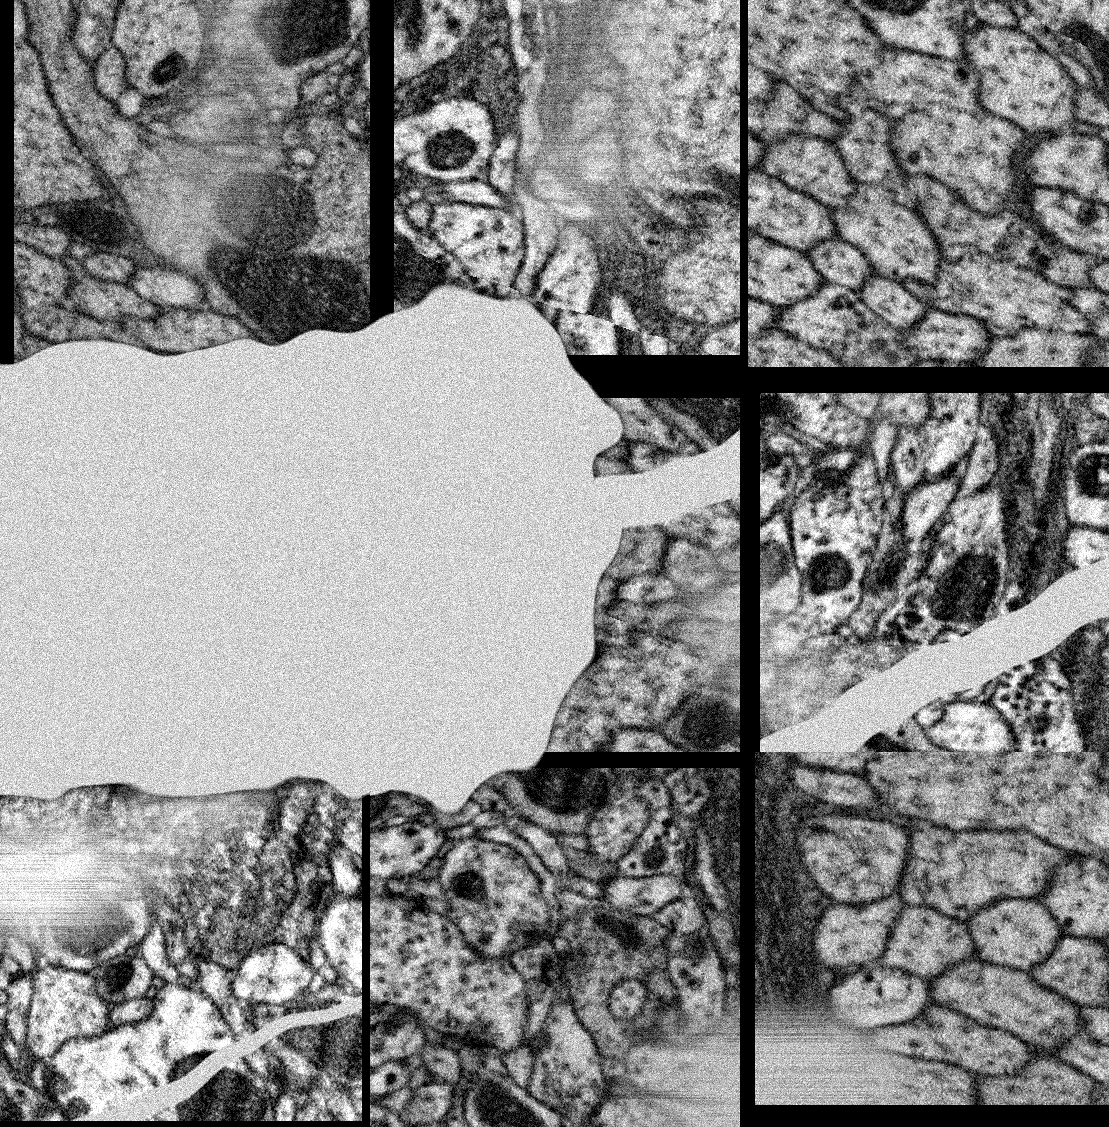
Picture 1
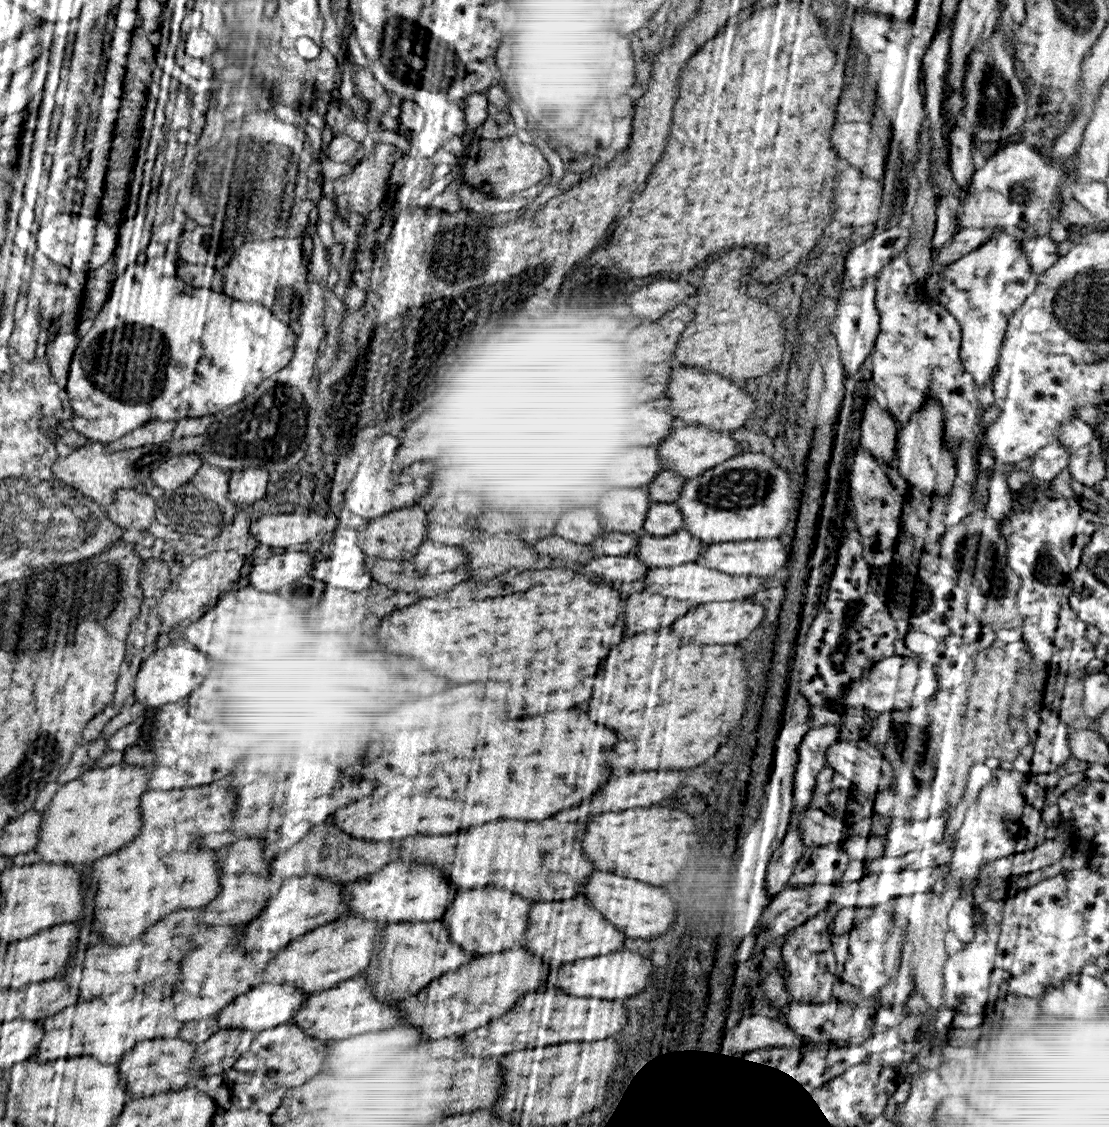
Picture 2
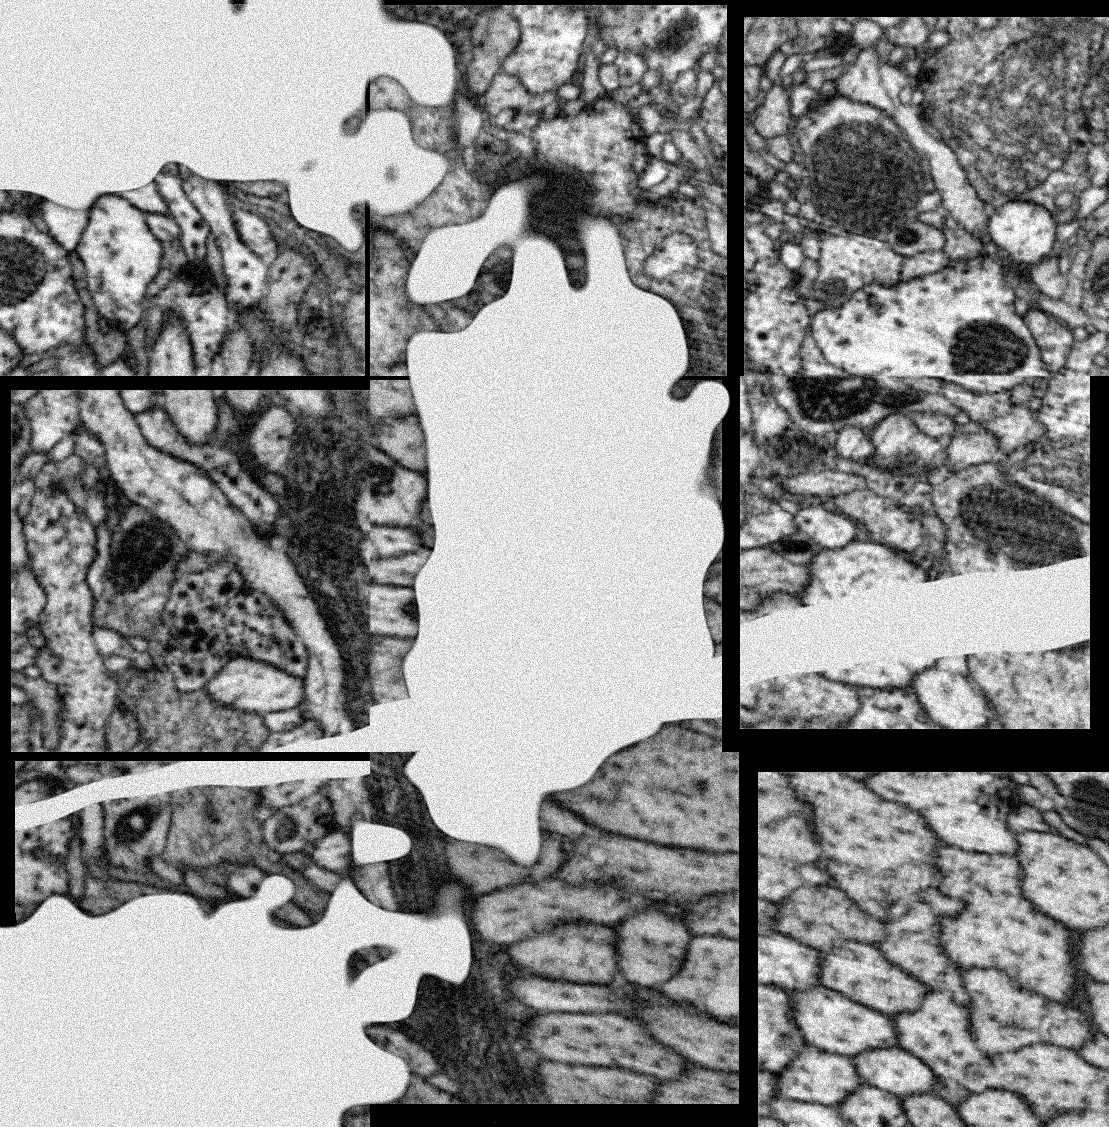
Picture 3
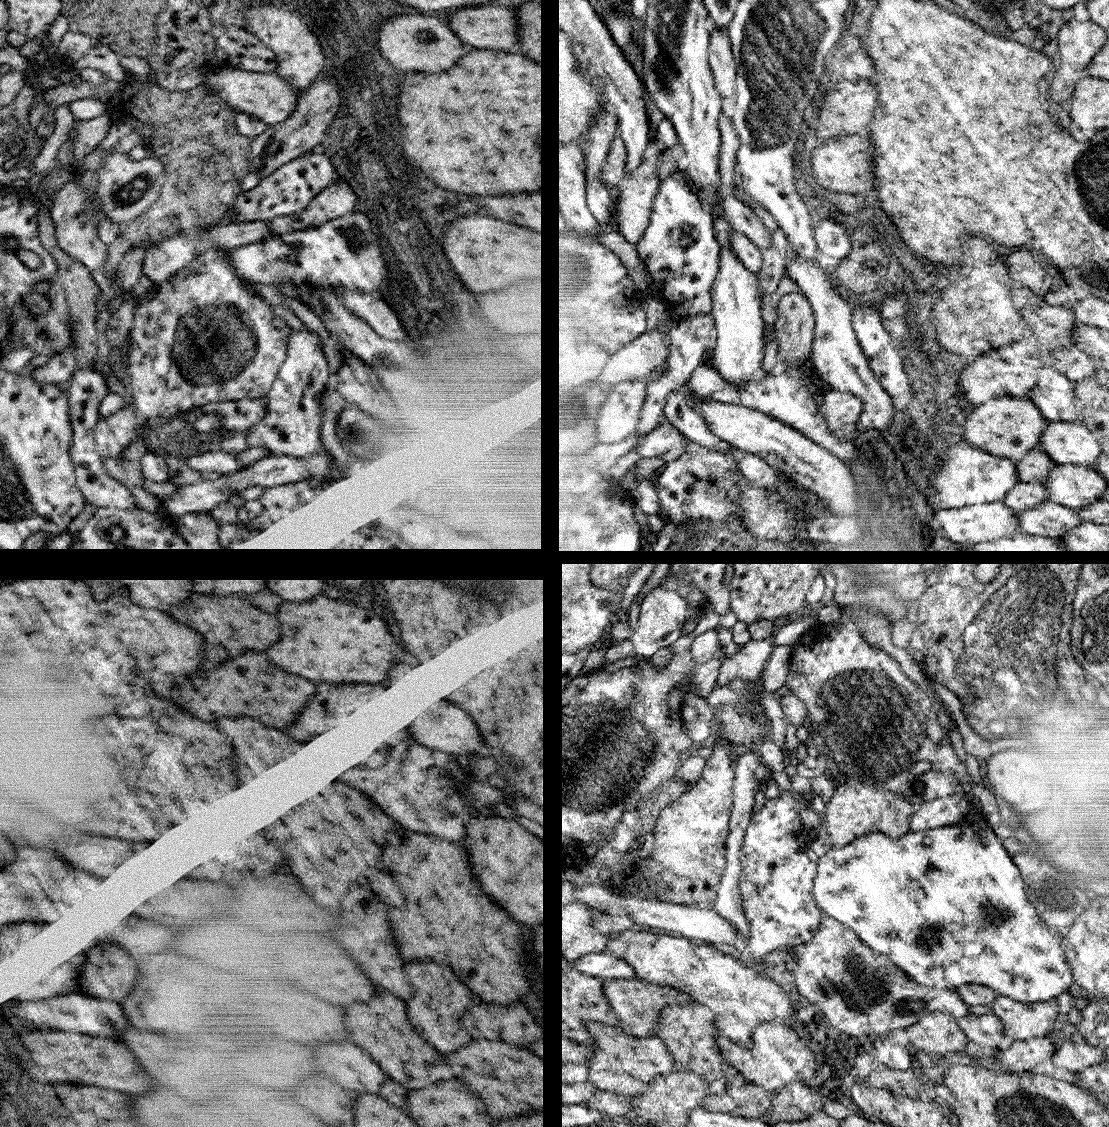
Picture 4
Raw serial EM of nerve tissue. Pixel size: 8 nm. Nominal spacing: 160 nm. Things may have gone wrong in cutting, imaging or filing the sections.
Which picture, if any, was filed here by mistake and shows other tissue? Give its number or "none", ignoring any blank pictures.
none

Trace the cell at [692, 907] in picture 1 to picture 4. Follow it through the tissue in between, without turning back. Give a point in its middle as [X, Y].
[293, 425]

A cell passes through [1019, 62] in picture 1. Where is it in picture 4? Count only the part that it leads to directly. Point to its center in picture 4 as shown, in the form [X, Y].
[528, 879]

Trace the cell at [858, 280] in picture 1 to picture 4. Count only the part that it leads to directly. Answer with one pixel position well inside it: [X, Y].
[347, 1064]

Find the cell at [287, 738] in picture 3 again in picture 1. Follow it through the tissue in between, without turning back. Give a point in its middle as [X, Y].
[614, 831]

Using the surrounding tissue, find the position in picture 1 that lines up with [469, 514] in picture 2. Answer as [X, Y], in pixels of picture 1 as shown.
[637, 553]

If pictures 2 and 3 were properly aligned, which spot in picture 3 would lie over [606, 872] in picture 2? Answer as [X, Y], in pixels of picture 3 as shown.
[507, 881]

